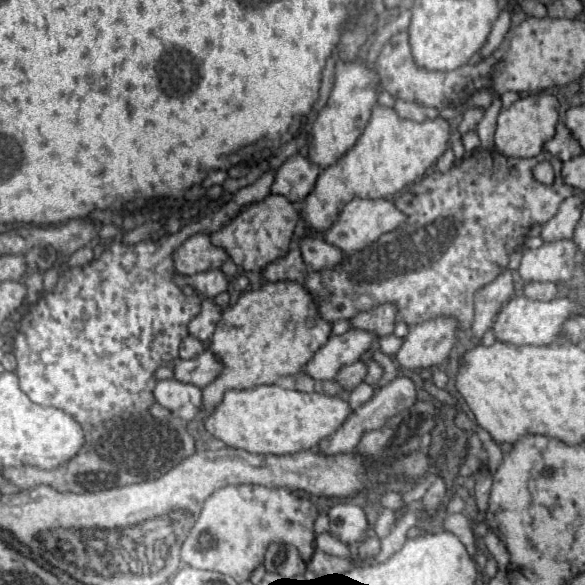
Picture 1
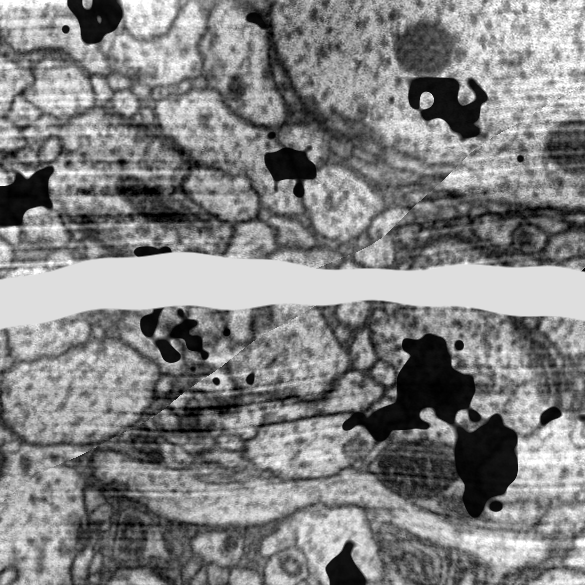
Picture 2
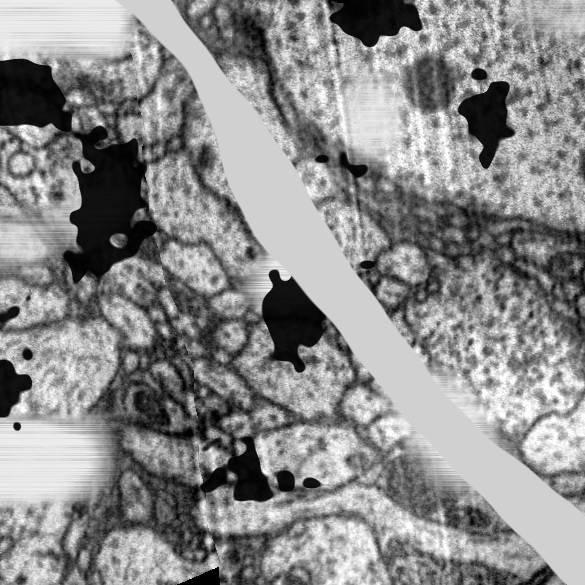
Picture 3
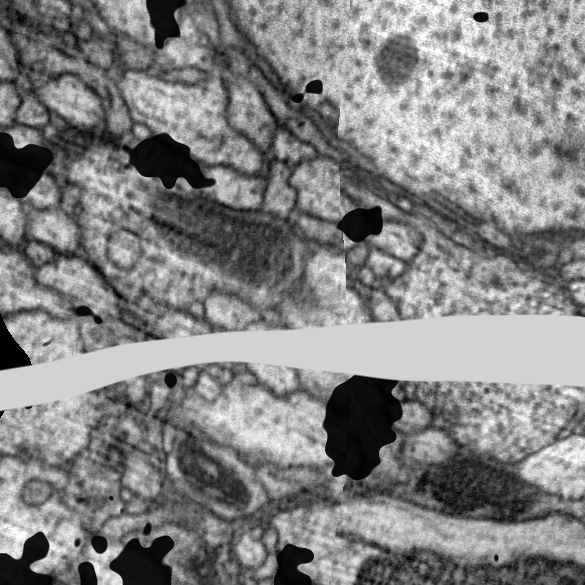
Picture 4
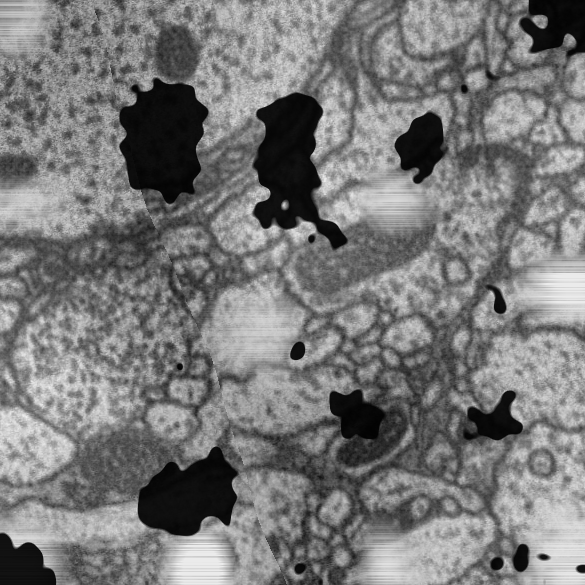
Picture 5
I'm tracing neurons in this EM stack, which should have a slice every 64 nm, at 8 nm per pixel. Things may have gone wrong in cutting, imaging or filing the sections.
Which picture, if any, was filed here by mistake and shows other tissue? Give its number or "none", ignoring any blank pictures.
none

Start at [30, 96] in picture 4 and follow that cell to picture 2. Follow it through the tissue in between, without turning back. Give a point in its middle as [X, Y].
[21, 113]

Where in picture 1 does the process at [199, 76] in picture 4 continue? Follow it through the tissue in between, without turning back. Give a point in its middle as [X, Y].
[410, 111]

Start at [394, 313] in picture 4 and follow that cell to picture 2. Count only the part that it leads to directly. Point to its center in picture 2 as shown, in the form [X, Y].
[363, 359]

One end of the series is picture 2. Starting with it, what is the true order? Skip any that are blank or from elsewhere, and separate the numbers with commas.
2, 3, 1, 5, 4

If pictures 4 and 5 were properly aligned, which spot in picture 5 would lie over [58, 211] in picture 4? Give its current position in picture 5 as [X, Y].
[520, 234]

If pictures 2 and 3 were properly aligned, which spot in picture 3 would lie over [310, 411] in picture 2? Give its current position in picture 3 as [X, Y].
[310, 418]

